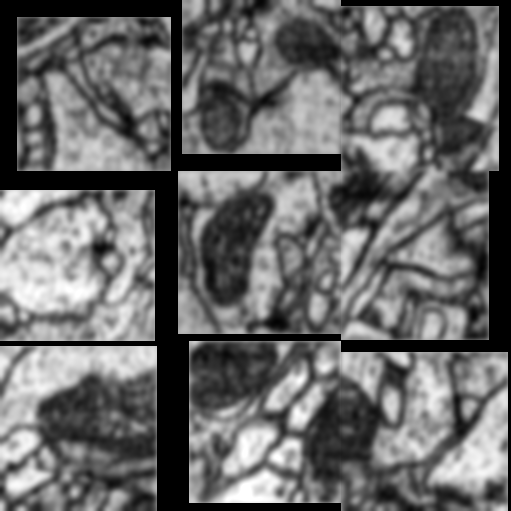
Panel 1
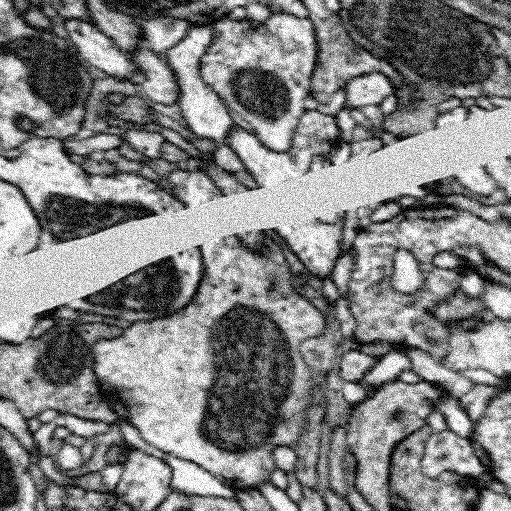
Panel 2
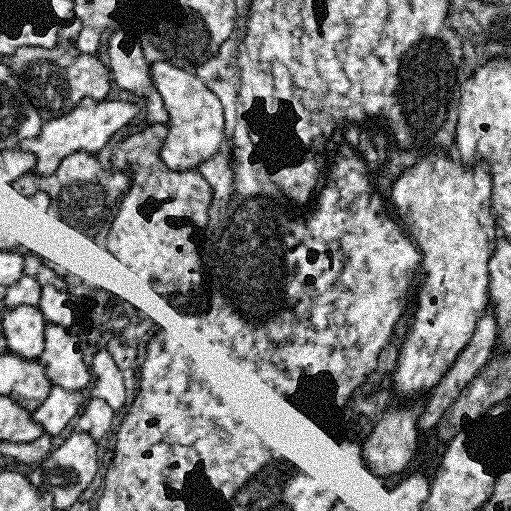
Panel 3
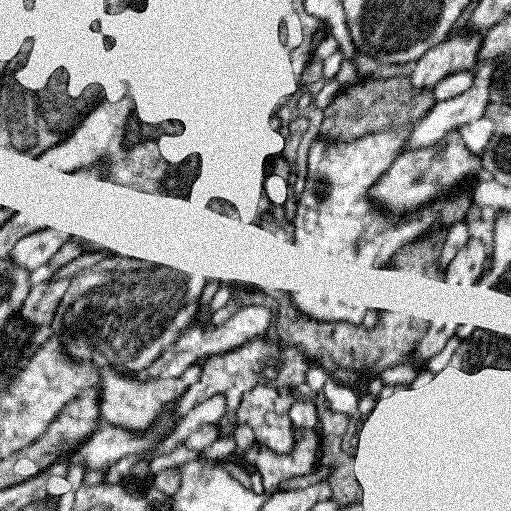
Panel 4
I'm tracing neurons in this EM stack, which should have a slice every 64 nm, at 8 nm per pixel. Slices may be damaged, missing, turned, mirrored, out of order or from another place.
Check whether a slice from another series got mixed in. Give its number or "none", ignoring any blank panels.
3

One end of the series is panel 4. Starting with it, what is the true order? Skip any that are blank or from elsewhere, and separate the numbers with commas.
4, 1, 2

